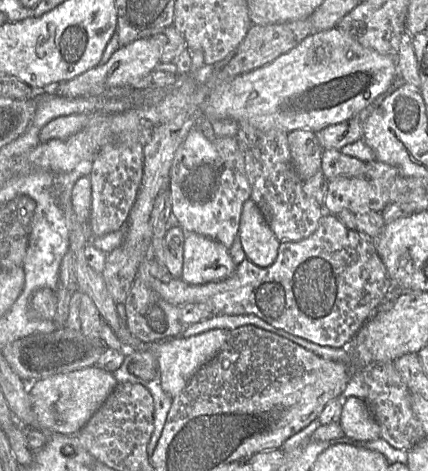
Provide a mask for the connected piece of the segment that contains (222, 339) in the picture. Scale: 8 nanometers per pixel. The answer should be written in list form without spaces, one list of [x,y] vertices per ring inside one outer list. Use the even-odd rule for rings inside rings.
[[[125,325],[114,331],[123,344],[133,349],[150,348],[154,351],[161,374],[161,386],[171,398],[179,395],[194,373],[220,351],[229,337],[229,332],[227,329],[212,329],[187,338],[177,336],[155,343],[145,343],[136,338]]]

